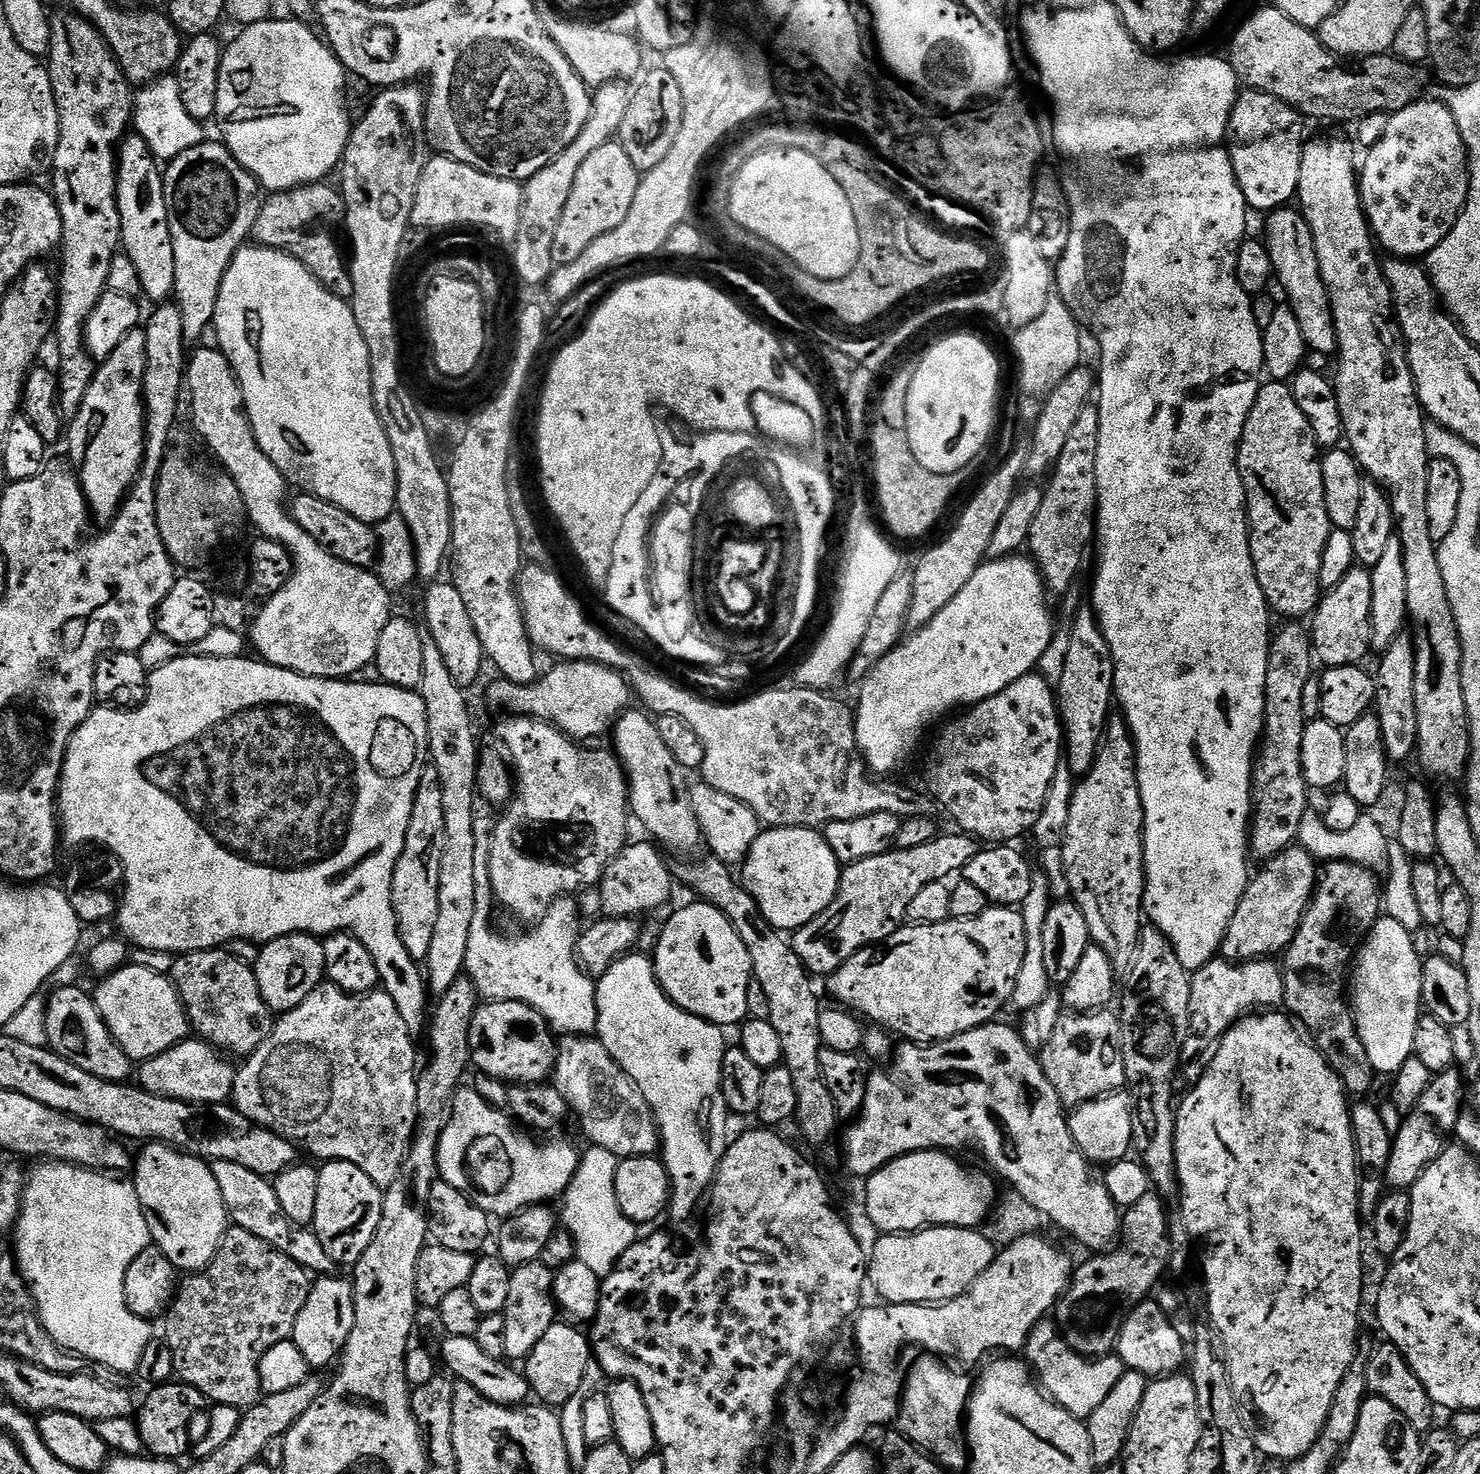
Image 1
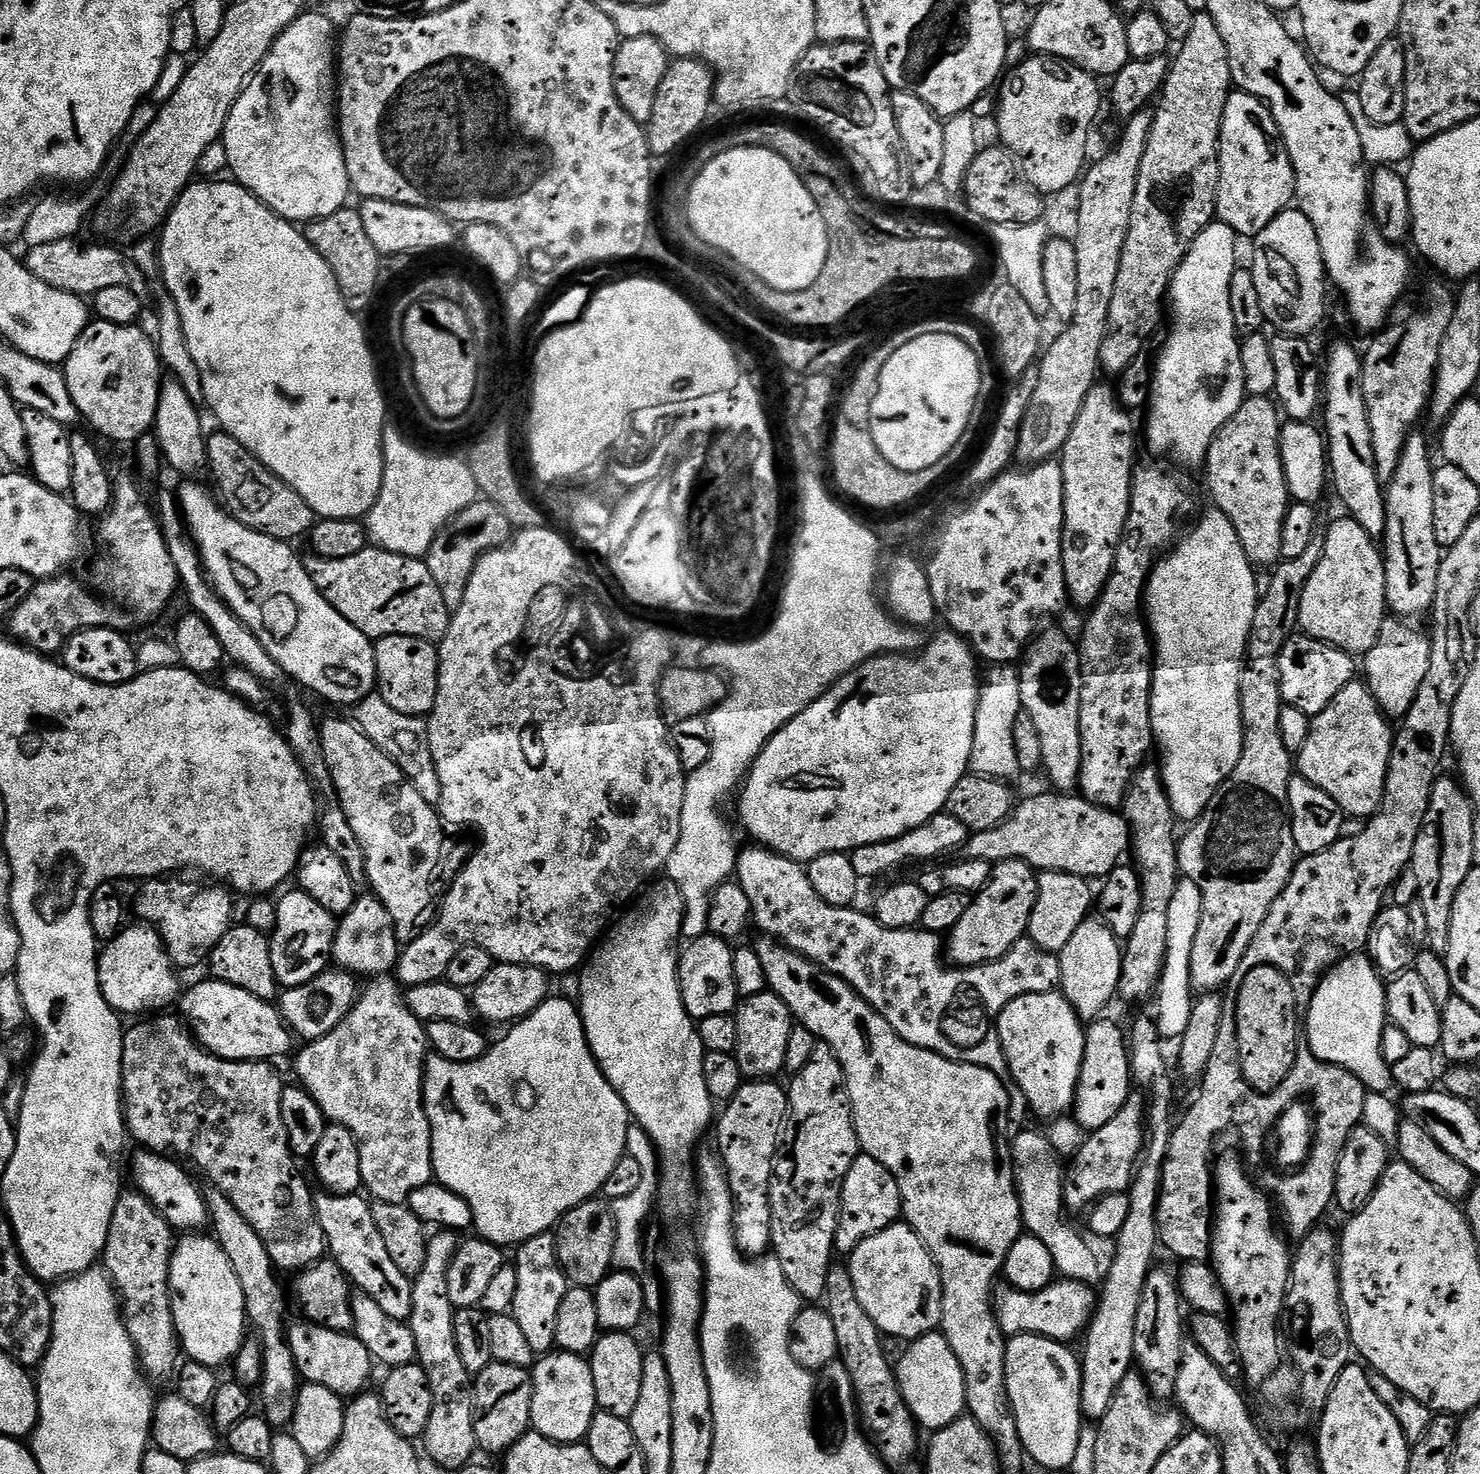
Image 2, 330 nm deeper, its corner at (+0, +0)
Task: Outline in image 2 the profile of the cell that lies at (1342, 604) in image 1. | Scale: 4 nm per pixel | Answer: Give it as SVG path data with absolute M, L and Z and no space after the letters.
M1351 518L1336 520L1323 533L1324 549L1318 566L1314 566L1314 574L1310 574L1310 582L1306 582L1306 590L1302 590L1300 603L1299 631L1305 636L1312 636L1323 644L1333 644L1349 654L1367 654L1378 642L1382 622L1389 611L1386 598L1386 570L1381 545L1358 522Z

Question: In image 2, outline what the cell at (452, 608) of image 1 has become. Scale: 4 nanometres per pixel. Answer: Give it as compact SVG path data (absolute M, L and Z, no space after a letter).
M369 546L362 554L341 560L309 555L304 560L304 569L326 602L330 602L350 626L358 626L358 630L373 642L387 636L413 636L439 642L448 632L452 612L446 602L442 602L438 582L434 582L423 559Z

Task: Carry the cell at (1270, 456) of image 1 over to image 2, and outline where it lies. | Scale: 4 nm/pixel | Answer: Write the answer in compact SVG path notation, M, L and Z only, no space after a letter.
M1248 396L1242 406L1222 426L1222 430L1214 438L1208 451L1208 459L1202 465L1202 472L1208 475L1208 492L1212 495L1215 511L1226 514L1238 534L1238 542L1242 542L1242 550L1246 550L1246 558L1257 569L1271 569L1280 563L1282 550L1282 522L1286 522L1286 510L1290 503L1286 474L1282 466L1280 453L1280 430L1282 412L1275 399L1266 396Z

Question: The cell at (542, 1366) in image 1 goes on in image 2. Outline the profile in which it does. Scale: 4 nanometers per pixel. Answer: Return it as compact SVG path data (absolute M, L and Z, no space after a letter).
M553 1350L537 1359L531 1373L531 1427L555 1444L578 1444L587 1441L590 1422L598 1411L591 1363L575 1352Z

